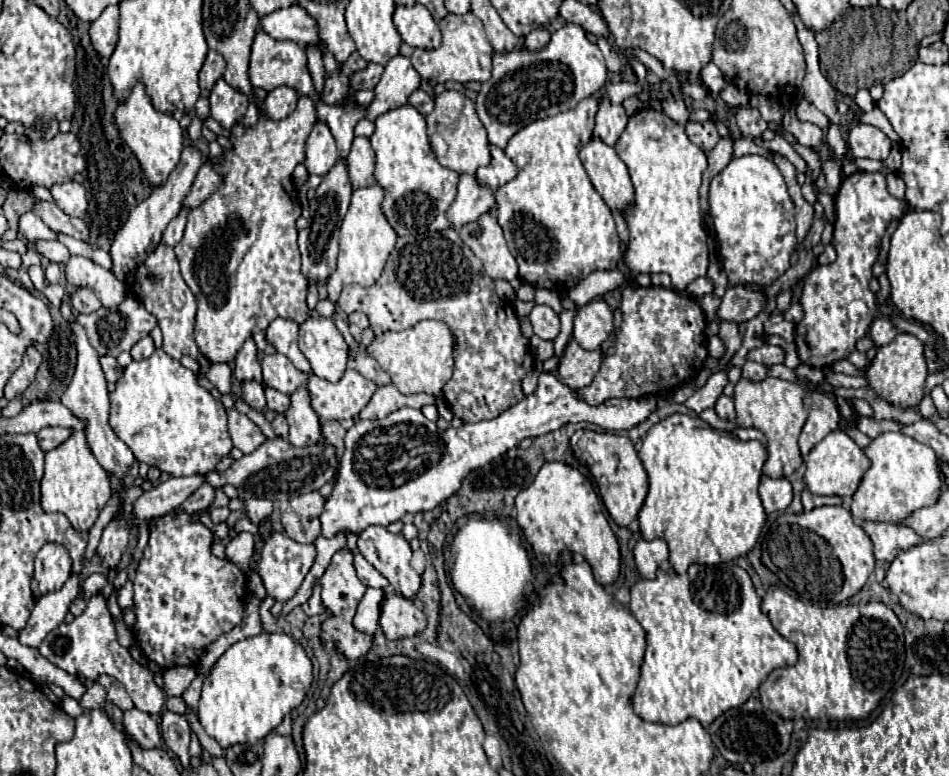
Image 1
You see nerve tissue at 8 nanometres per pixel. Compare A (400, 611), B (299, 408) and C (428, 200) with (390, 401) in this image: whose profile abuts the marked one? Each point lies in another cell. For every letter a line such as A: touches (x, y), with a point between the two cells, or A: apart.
A: apart
B: apart
C: apart

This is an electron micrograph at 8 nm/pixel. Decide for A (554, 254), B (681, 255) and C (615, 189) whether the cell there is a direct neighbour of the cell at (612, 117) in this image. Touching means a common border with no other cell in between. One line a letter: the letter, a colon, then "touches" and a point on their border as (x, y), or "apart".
A: touches (598, 109)
B: touches (622, 132)
C: touches (604, 142)

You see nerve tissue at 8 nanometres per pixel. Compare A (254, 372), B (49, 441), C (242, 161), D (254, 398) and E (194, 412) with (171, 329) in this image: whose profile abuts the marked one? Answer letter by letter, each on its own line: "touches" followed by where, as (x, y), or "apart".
A: apart
B: apart
C: touches (195, 300)
D: apart
E: touches (170, 355)

